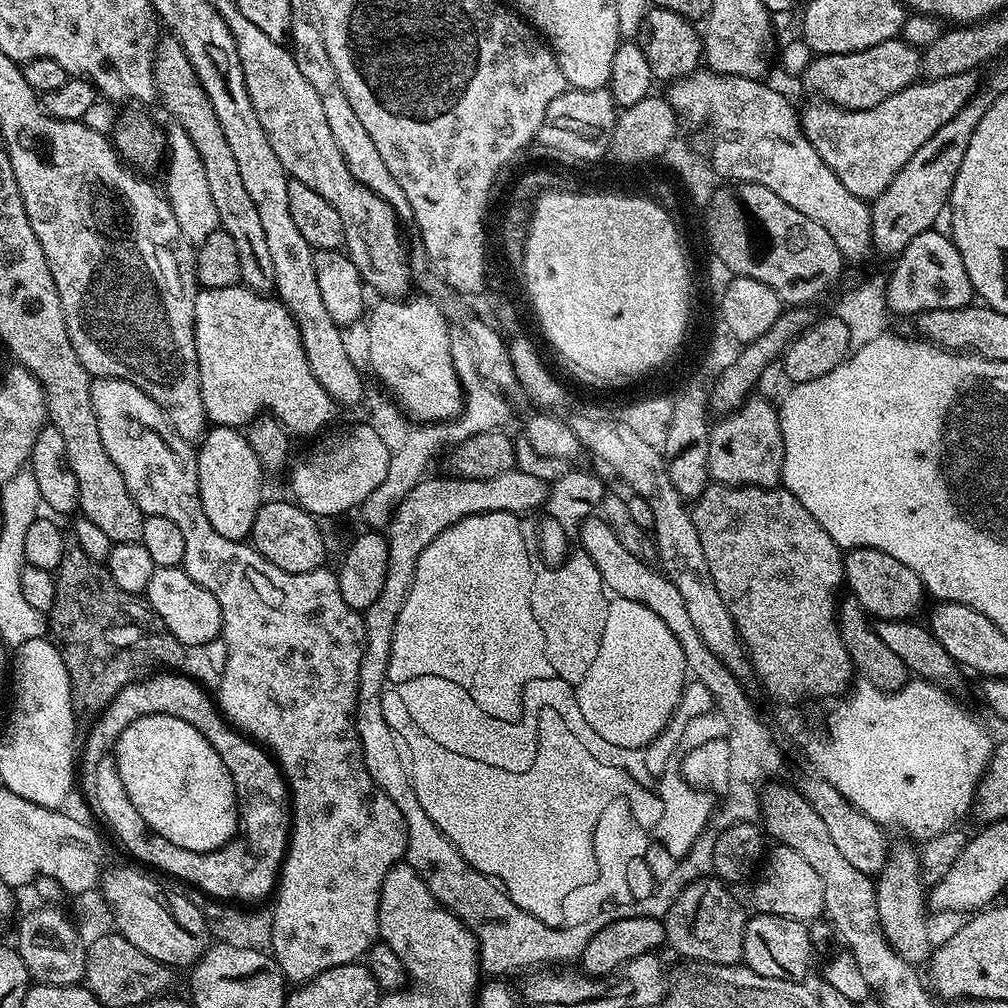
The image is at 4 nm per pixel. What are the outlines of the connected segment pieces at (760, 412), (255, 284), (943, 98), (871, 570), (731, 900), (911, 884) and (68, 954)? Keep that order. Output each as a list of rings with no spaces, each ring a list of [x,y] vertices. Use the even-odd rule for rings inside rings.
[[[753,394],[744,401],[740,408],[721,415],[720,421],[711,425],[710,458],[708,475],[715,483],[729,484],[735,488],[774,488],[782,480],[782,462],[784,461],[784,439],[780,429],[780,414],[777,405],[771,399]]]
[[[164,34],[156,41],[156,56],[152,61],[159,103],[164,103],[165,110],[176,119],[175,123],[190,138],[202,162],[202,170],[206,170],[206,186],[210,186],[214,207],[218,210],[219,227],[226,234],[230,234],[234,250],[238,252],[243,287],[265,294],[271,293],[274,288],[274,265],[270,258],[266,234],[262,230],[262,221],[258,218],[258,210],[250,199],[246,185],[242,183],[242,174],[226,142],[226,134],[222,134],[222,126],[218,126],[214,106],[210,106],[210,98],[206,98],[194,74],[194,66],[190,66],[186,58],[186,50],[182,50],[175,36]]]
[[[976,72],[924,80],[898,90],[898,94],[886,98],[886,102],[878,102],[878,106],[870,106],[870,110],[850,110],[827,102],[812,102],[816,104],[802,112],[800,126],[810,146],[822,154],[822,162],[838,174],[838,182],[842,182],[850,194],[872,202],[890,186],[894,176],[913,158],[918,148],[966,106],[981,83]]]
[[[853,548],[844,552],[844,582],[847,591],[876,620],[912,620],[926,601],[924,583],[918,574],[877,548]]]
[[[712,874],[684,885],[670,910],[662,917],[667,947],[685,956],[683,959],[688,962],[739,965],[744,959],[744,928],[749,913],[744,912],[732,892],[729,885]]]
[[[893,843],[888,850],[887,862],[875,877],[878,922],[888,945],[906,963],[924,966],[934,951],[934,939],[928,933],[929,913],[926,911],[926,887],[921,880],[920,853],[911,848],[911,843],[908,844]]]
[[[36,908],[20,920],[16,928],[14,947],[22,962],[26,962],[29,977],[37,984],[70,986],[84,979],[85,943],[80,940],[80,929],[60,908]]]

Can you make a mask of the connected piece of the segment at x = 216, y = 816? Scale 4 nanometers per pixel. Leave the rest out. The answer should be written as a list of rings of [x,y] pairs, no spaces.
[[[146,714],[145,717],[138,718],[122,730],[120,736],[115,740],[115,750],[115,776],[122,782],[122,786],[130,798],[130,802],[134,802],[134,810],[138,810],[138,814],[142,814],[145,823],[150,825],[159,836],[166,838],[166,842],[174,842],[174,846],[182,846],[182,850],[186,850],[187,852],[213,852],[224,847],[225,844],[229,844],[232,837],[237,835],[236,787],[230,778],[230,770],[226,770],[226,762],[222,762],[218,750],[214,750],[214,746],[210,746],[210,742],[206,742],[206,738],[202,738],[202,734],[198,734],[198,730],[194,730],[194,726],[190,726],[190,722],[182,722],[182,718],[171,716],[170,714]]]

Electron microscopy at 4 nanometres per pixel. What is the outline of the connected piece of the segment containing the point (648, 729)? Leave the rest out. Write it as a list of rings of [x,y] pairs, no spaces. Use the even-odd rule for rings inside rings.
[[[621,596],[609,599],[606,610],[606,626],[602,634],[603,651],[600,652],[599,659],[595,662],[595,667],[590,669],[590,674],[584,680],[580,691],[582,698],[582,712],[588,708],[588,720],[592,726],[608,740],[614,740],[618,744],[640,744],[644,740],[651,739],[656,731],[659,731],[660,724],[667,719],[668,711],[676,701],[679,693],[680,672],[684,670],[684,663],[680,660],[680,648],[676,648],[676,640],[668,636],[668,628],[656,620],[658,614],[650,610],[642,602],[634,602],[630,598]],[[630,666],[638,670],[642,678],[642,696],[640,696],[640,686],[638,686],[638,700],[634,694],[634,700],[624,702],[624,696],[612,696],[612,690],[620,694],[624,686],[624,672],[630,672]]]

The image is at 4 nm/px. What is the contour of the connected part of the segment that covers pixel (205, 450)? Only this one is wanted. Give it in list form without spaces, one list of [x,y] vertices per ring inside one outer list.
[[[209,427],[195,453],[200,501],[210,526],[214,526],[214,530],[218,530],[222,538],[237,542],[247,541],[252,535],[254,518],[265,495],[263,492],[266,479],[264,468],[258,462],[258,454],[254,454],[247,435],[239,428]]]

